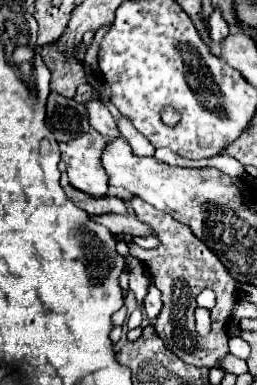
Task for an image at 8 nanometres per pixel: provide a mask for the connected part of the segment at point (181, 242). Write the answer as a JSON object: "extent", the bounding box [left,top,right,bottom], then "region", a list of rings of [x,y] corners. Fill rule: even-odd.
{"extent":[131,196,237,368],"region":[[[137,196],[131,198],[131,206],[133,206],[135,214],[139,216],[139,220],[149,224],[159,238],[159,246],[155,250],[145,250],[145,248],[131,244],[131,256],[139,258],[147,266],[151,278],[155,280],[155,286],[163,294],[163,312],[155,320],[155,330],[159,332],[159,338],[183,362],[197,366],[197,368],[217,368],[219,360],[229,354],[227,322],[231,318],[231,310],[237,300],[237,294],[235,294],[237,282],[231,278],[231,274],[225,270],[225,266],[219,262],[219,258],[191,232],[191,228],[187,224],[175,220],[167,212],[153,208],[151,204],[139,200]],[[205,288],[209,288],[217,294],[217,304],[211,310],[211,322],[213,322],[211,334],[203,338],[195,330],[195,310],[197,310],[195,298]]]}

